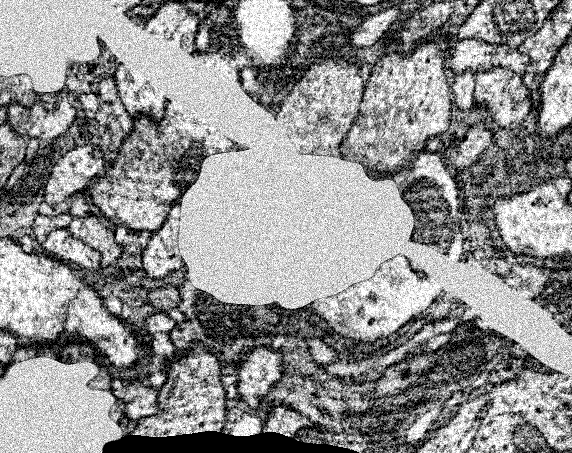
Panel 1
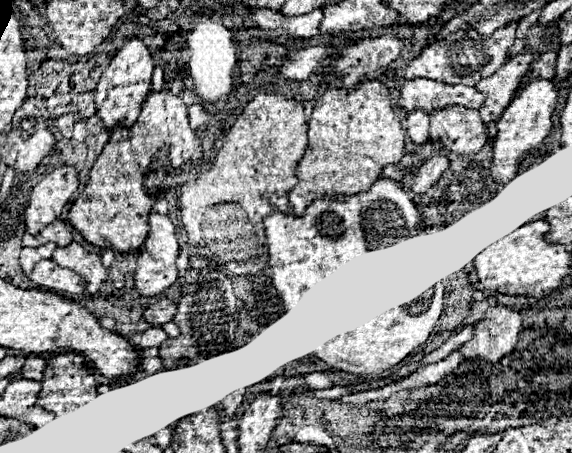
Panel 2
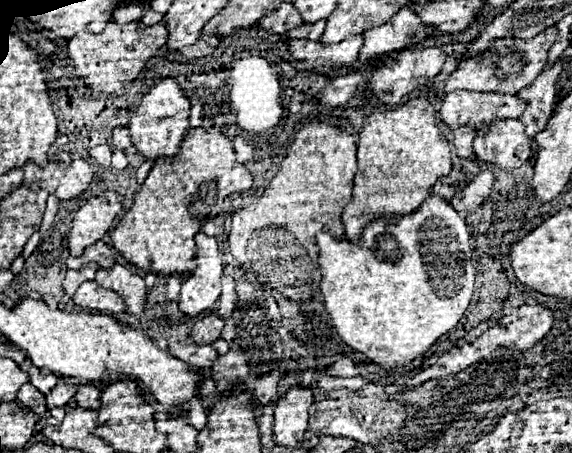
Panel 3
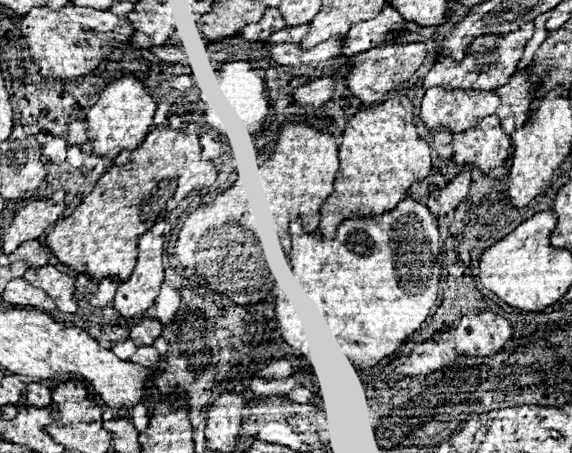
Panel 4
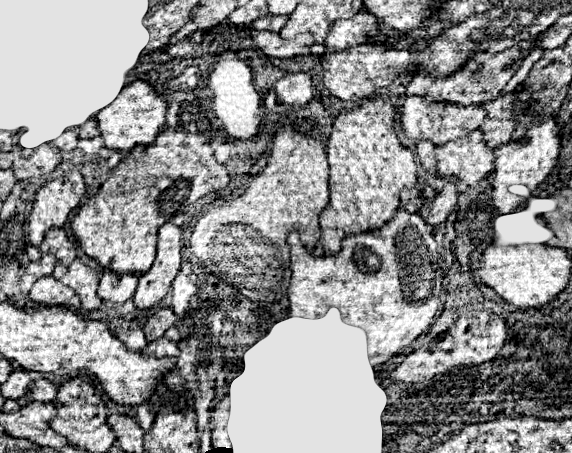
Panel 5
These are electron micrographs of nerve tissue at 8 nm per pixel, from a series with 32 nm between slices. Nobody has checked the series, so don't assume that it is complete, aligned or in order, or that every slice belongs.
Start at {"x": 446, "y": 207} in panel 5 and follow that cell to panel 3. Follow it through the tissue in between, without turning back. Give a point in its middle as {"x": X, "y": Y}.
{"x": 464, "y": 202}

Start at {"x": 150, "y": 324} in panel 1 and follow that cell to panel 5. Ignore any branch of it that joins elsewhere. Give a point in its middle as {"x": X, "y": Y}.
{"x": 165, "y": 348}

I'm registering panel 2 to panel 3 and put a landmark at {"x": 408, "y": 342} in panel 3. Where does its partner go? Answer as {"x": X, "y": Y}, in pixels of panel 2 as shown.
{"x": 381, "y": 358}

